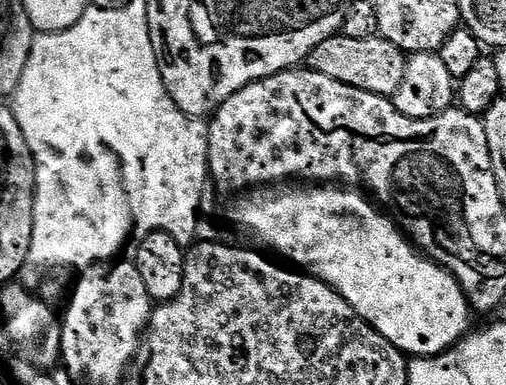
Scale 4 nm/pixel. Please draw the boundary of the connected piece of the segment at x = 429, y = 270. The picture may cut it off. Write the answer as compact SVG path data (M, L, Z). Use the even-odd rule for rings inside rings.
M305 183L300 187L301 189L289 189L293 187L253 187L248 191L242 192L229 205L229 221L233 225L238 225L245 233L250 233L255 240L256 244L262 250L268 251L270 254L276 255L278 258L284 259L290 266L296 267L298 270L304 271L311 277L317 277L323 284L329 285L335 290L339 296L347 302L369 324L372 329L379 331L379 335L383 335L383 339L387 339L397 348L401 353L408 355L410 358L415 357L434 357L440 353L445 353L456 345L462 337L470 332L469 326L469 313L471 314L471 306L465 297L465 292L461 290L461 284L452 277L449 272L437 264L436 261L431 260L429 257L422 255L415 248L412 241L405 236L404 232L399 228L396 221L388 212L382 211L372 200L368 201L364 197L364 192L358 191L353 187L338 187L333 183Z

